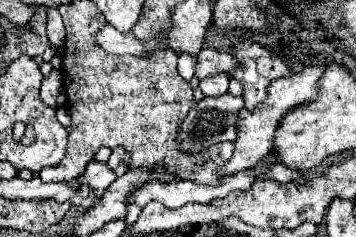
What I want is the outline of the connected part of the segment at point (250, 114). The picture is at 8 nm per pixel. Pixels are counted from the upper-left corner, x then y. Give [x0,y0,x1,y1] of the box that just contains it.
[218,65,324,173]

